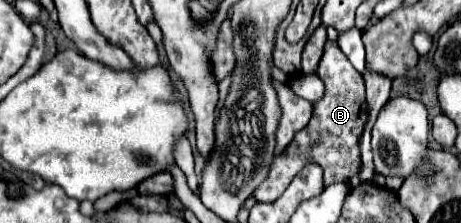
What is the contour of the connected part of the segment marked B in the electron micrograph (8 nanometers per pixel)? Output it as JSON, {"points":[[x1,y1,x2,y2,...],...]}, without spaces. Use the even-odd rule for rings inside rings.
{"points":[[327,40,323,58,317,66,317,76,325,82,325,96,313,104,313,116,309,124,297,132,293,142,289,144,287,156,277,158,271,166,269,176,265,182,257,188,253,194,259,202,273,202,277,200,293,176,307,166,309,162,317,162,323,168,323,180,325,186,331,186,335,182,349,182,361,166,361,150,359,150,359,138,363,134,365,122,367,122,367,100,365,84,361,74,347,62,345,54,341,54,337,42]]}

